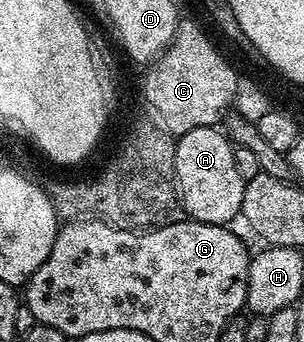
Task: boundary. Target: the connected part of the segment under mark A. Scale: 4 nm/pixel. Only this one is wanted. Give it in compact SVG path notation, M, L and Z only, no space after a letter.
M219 126L215 127L199 127L198 129L190 129L190 133L179 136L176 139L176 190L179 191L179 201L182 204L182 211L189 219L197 219L200 223L209 223L210 225L218 225L219 227L231 224L231 219L234 220L239 216L242 209L242 193L244 192L245 179L242 177L242 173L238 173L238 165L234 165L234 153L232 152L234 143L231 138L228 139L220 132Z

